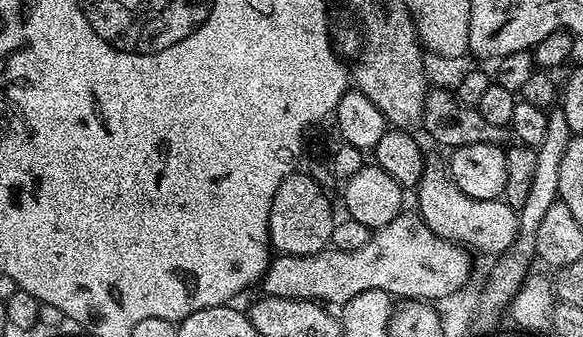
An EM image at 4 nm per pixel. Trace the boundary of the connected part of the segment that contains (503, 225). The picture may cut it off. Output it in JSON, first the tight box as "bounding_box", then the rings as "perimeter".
{"bounding_box":[412,127,519,257],"perimeter":[[[422,127],[416,128],[412,135],[417,145],[421,146],[426,161],[421,181],[415,188],[419,207],[417,213],[423,223],[435,235],[468,248],[473,247],[491,255],[490,257],[497,257],[506,252],[519,235],[519,216],[516,208],[500,198],[475,199],[469,197],[466,191],[457,189],[451,179],[446,160],[442,160],[439,155],[439,146],[434,138]]]}

